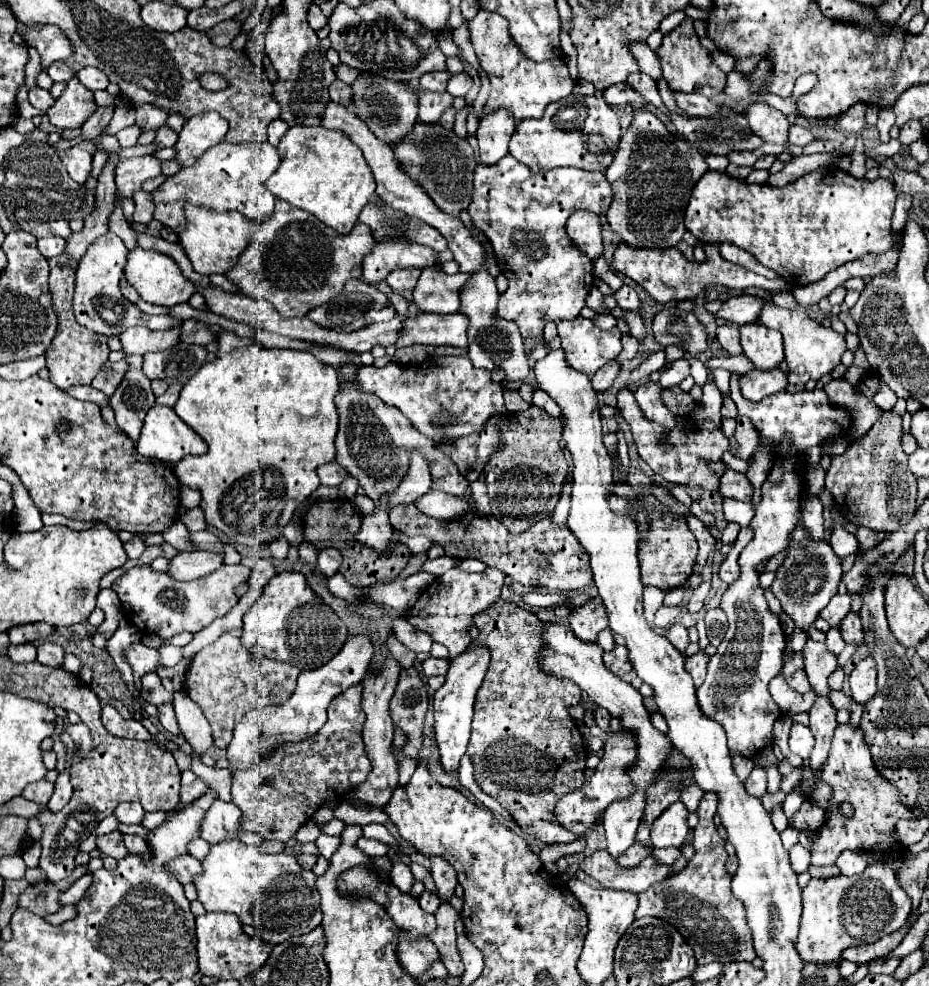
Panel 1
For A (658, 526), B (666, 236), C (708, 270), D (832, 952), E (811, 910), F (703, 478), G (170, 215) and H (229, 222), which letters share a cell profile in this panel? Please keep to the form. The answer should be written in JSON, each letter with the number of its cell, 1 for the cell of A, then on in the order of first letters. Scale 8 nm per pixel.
{"A":1,"B":2,"C":3,"D":4,"E":4,"F":5,"G":6,"H":7}

